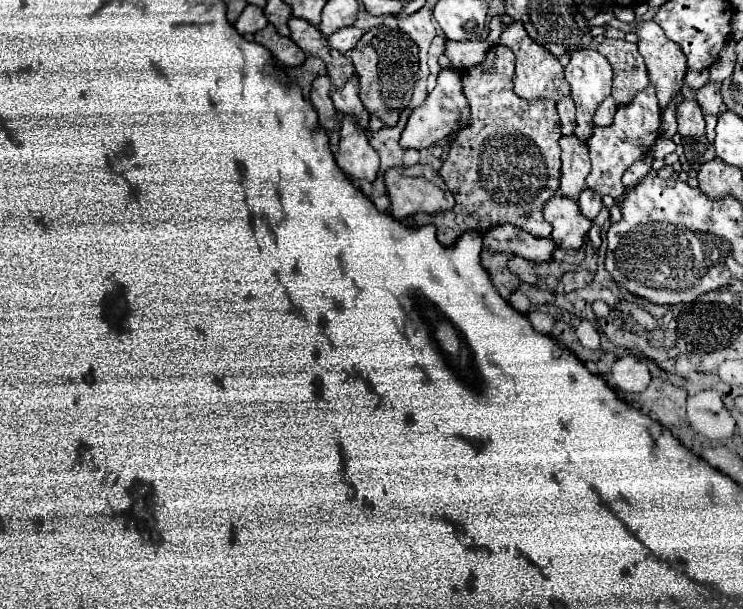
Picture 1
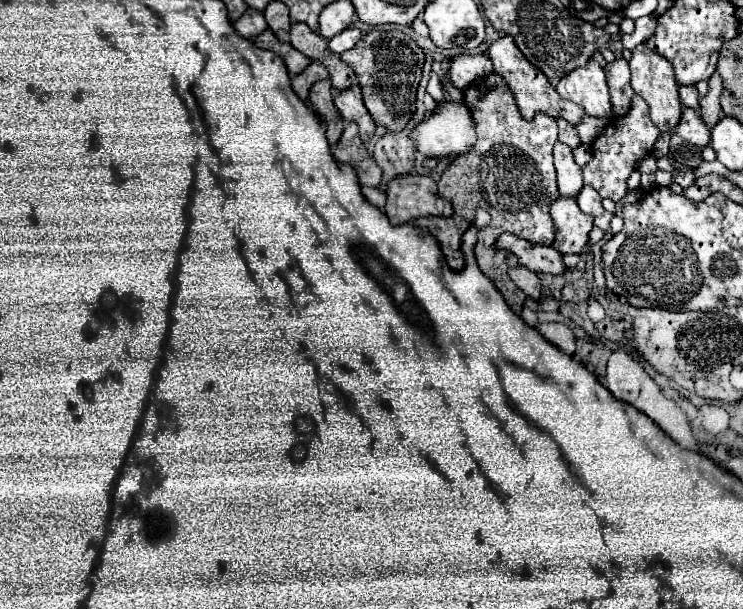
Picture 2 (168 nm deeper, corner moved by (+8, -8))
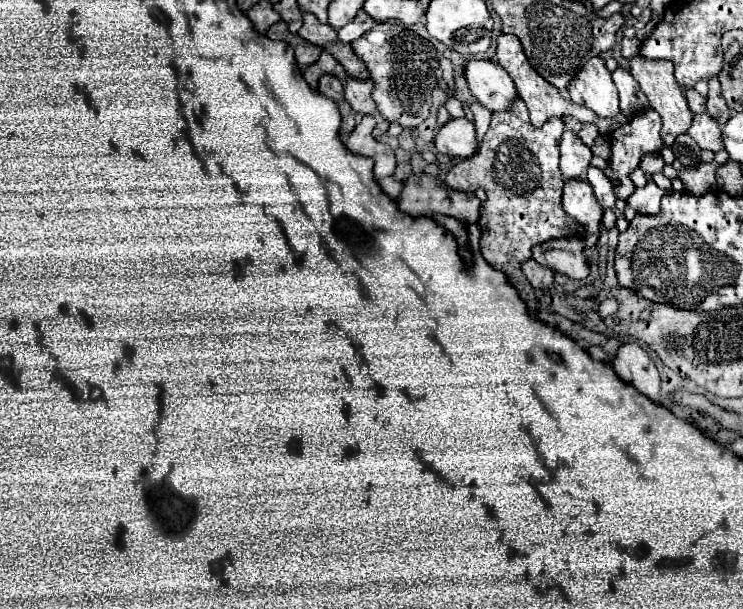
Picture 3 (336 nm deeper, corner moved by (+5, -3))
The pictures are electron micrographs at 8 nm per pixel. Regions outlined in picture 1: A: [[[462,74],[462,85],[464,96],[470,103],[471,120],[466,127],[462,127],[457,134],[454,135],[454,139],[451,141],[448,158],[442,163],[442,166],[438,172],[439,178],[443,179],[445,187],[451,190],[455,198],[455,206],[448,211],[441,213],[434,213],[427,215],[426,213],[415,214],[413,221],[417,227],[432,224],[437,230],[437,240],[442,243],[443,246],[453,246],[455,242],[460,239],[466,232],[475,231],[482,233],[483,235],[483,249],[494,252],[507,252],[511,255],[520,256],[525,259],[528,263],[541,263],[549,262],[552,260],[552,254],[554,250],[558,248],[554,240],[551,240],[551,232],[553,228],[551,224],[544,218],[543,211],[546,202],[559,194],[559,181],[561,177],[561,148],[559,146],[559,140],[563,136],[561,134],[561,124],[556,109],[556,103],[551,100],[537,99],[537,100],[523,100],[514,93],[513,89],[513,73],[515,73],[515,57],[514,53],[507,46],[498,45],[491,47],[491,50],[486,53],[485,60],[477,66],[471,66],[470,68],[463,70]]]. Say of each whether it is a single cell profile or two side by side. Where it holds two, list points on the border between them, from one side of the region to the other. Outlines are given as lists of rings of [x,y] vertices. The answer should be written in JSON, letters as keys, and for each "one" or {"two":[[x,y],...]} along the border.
{"A":{"two":[[482,234],[495,224],[511,223],[538,237],[550,237]]}}

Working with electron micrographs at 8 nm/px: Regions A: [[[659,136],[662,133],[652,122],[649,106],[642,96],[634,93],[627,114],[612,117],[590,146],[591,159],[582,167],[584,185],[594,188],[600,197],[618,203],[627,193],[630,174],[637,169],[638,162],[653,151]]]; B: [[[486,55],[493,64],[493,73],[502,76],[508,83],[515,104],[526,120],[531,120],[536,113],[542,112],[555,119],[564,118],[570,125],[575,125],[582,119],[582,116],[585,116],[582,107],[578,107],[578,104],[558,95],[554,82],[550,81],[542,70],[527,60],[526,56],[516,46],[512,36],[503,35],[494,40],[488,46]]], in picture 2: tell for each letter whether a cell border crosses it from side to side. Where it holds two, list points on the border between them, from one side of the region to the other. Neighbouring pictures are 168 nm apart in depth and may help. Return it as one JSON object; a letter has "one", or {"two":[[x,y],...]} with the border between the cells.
{"A":"one","B":"one"}

